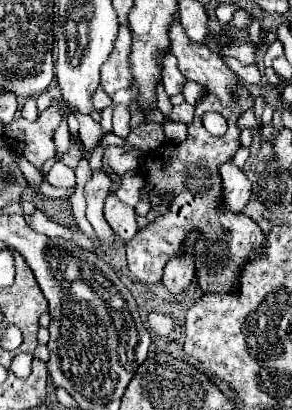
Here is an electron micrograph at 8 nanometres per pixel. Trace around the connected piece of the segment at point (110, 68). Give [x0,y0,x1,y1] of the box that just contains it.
[102,27,132,97]

